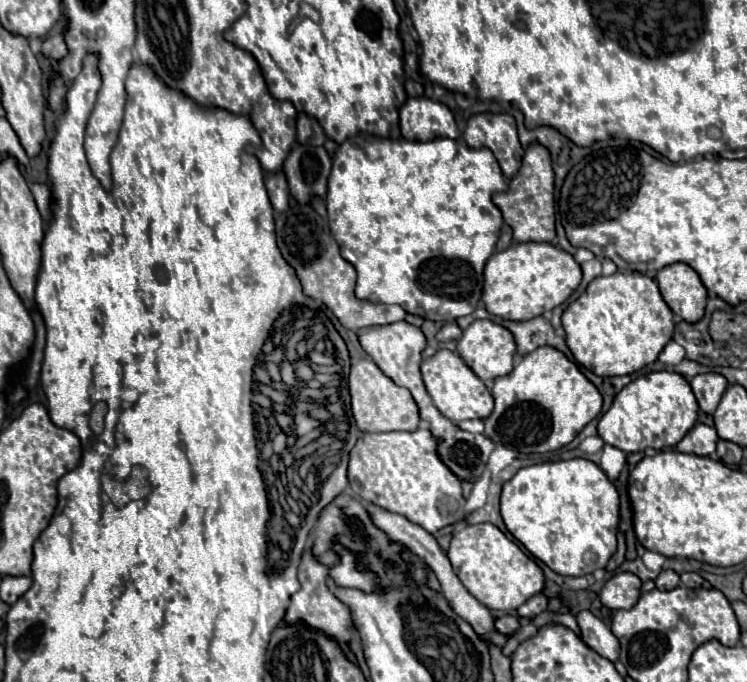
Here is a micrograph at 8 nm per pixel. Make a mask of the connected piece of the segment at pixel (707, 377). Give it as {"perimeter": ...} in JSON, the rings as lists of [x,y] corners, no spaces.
{"perimeter":[[[702,373],[702,375],[696,375],[690,381],[690,385],[700,409],[706,413],[714,413],[728,387],[728,381],[720,373]]]}

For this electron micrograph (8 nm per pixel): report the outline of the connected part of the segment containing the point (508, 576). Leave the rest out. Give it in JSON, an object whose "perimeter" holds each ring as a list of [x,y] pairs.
{"perimeter":[[[492,523],[466,525],[464,529],[456,531],[450,541],[448,559],[468,593],[488,609],[518,609],[524,601],[538,595],[544,587],[542,569]]]}

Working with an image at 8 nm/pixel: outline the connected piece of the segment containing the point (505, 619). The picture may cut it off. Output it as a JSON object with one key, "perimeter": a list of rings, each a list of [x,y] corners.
{"perimeter":[[[502,615],[502,617],[494,619],[494,627],[498,633],[508,635],[508,633],[516,631],[520,627],[520,623],[518,623],[518,617],[514,617],[514,615]]]}

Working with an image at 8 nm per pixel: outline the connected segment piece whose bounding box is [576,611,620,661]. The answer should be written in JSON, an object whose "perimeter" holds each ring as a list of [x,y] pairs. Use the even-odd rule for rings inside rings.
{"perimeter":[[[580,611],[576,615],[578,625],[582,629],[582,641],[592,647],[596,653],[600,653],[602,657],[616,661],[618,659],[618,641],[614,637],[614,633],[610,631],[608,625],[604,625],[598,617],[594,617],[590,611]]]}

